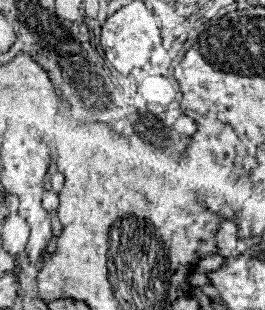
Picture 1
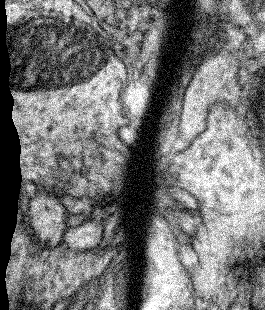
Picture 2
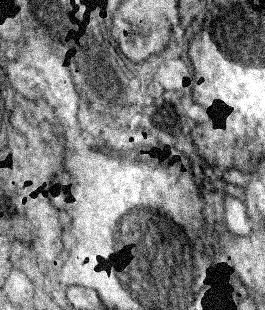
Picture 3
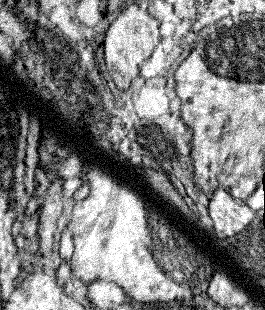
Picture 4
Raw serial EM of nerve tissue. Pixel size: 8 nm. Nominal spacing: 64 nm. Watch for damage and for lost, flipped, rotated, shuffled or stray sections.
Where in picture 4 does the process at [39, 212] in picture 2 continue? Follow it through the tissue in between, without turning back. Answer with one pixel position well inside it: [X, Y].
[227, 215]

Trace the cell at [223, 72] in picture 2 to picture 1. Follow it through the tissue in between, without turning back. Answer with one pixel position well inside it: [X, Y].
[130, 243]

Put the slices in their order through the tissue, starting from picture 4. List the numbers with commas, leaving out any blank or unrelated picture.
4, 1, 3, 2

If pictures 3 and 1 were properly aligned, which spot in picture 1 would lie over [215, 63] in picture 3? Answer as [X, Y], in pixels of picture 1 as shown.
[202, 76]

